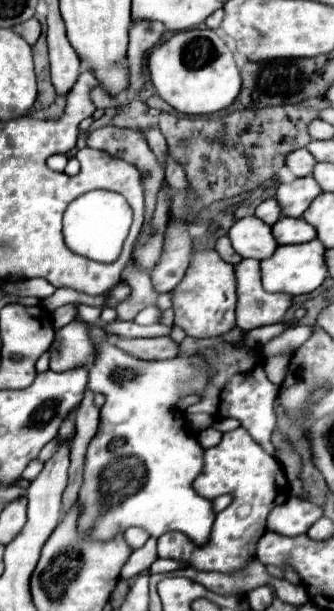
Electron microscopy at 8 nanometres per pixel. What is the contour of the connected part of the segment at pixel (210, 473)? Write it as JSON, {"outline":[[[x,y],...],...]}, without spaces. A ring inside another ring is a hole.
{"outline":[[[240,426],[230,433],[224,433],[216,447],[204,453],[204,471],[194,481],[196,491],[206,499],[230,493],[234,501],[216,515],[210,541],[204,547],[192,545],[184,533],[164,533],[158,537],[158,557],[172,557],[186,561],[200,571],[222,571],[232,573],[242,569],[254,559],[256,543],[266,533],[266,517],[274,505],[282,505],[288,493],[288,481],[284,479],[280,463],[270,457]]]}

